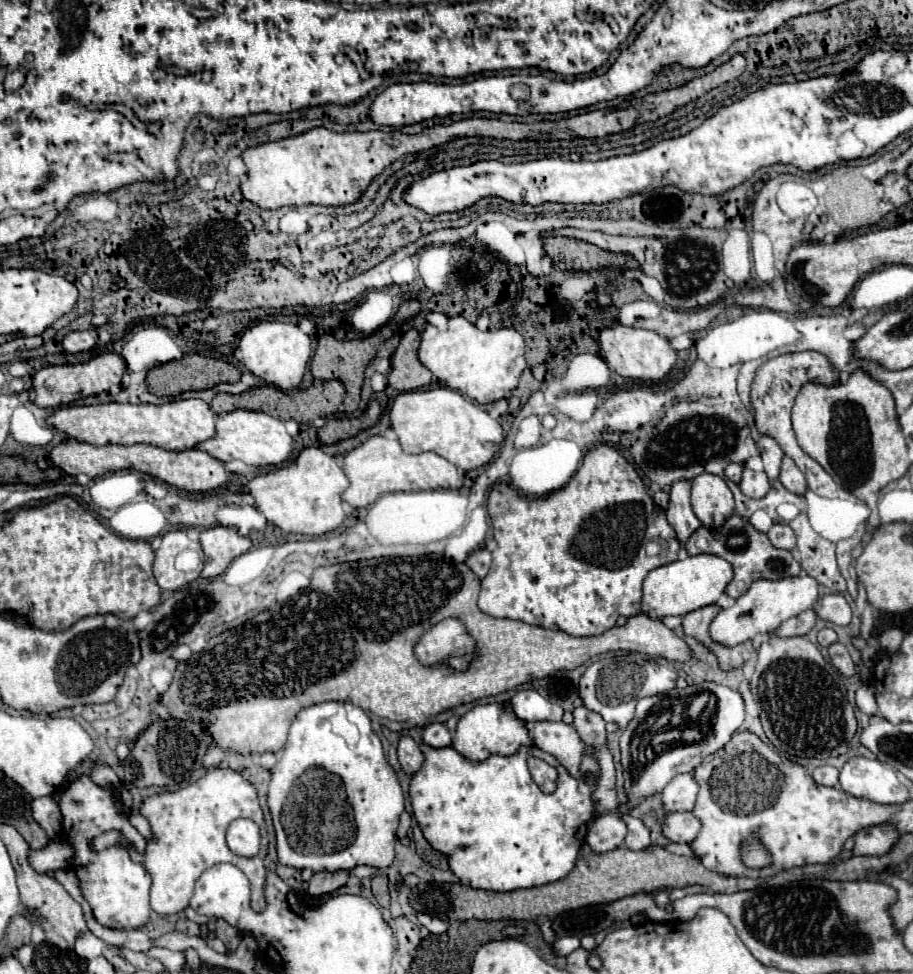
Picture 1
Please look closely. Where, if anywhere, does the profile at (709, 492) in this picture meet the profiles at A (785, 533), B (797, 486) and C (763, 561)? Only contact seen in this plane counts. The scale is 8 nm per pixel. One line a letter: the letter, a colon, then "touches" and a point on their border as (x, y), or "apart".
A: apart
B: apart
C: touches (719, 525)

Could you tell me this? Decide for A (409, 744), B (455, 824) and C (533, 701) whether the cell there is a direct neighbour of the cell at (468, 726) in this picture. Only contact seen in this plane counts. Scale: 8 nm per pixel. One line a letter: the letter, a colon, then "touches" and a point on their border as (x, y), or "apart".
A: apart
B: touches (490, 754)
C: touches (516, 713)

